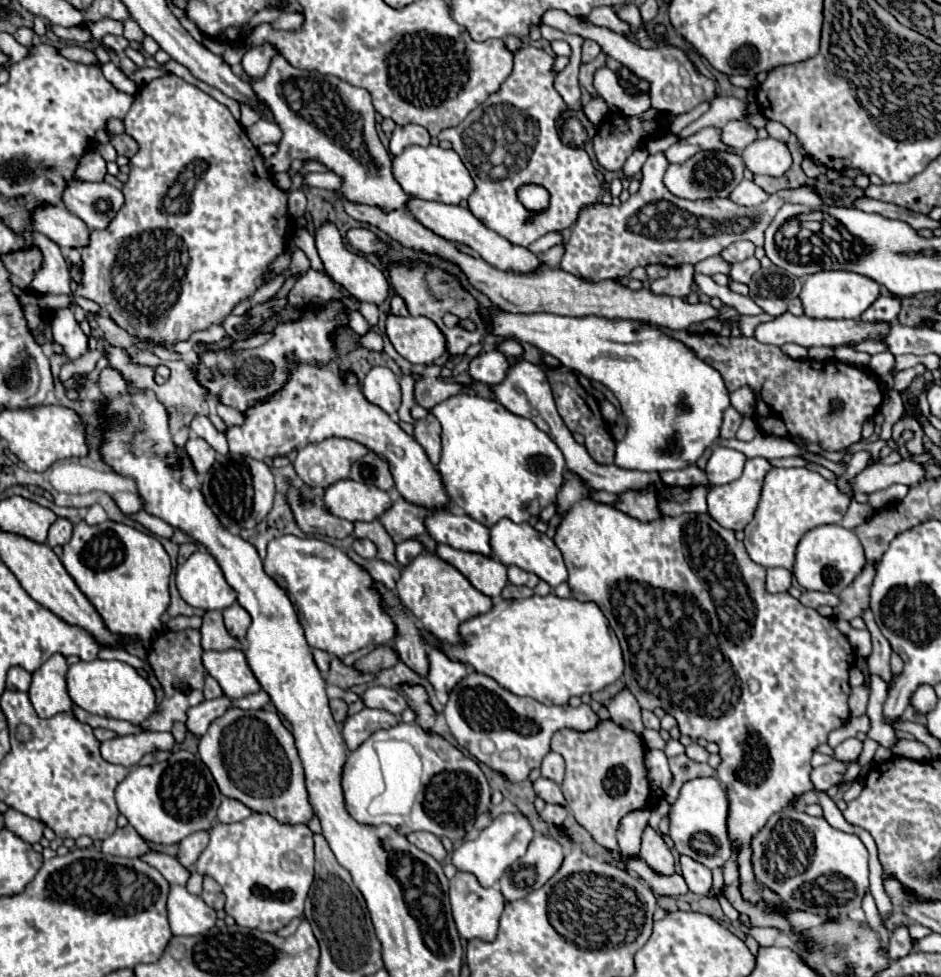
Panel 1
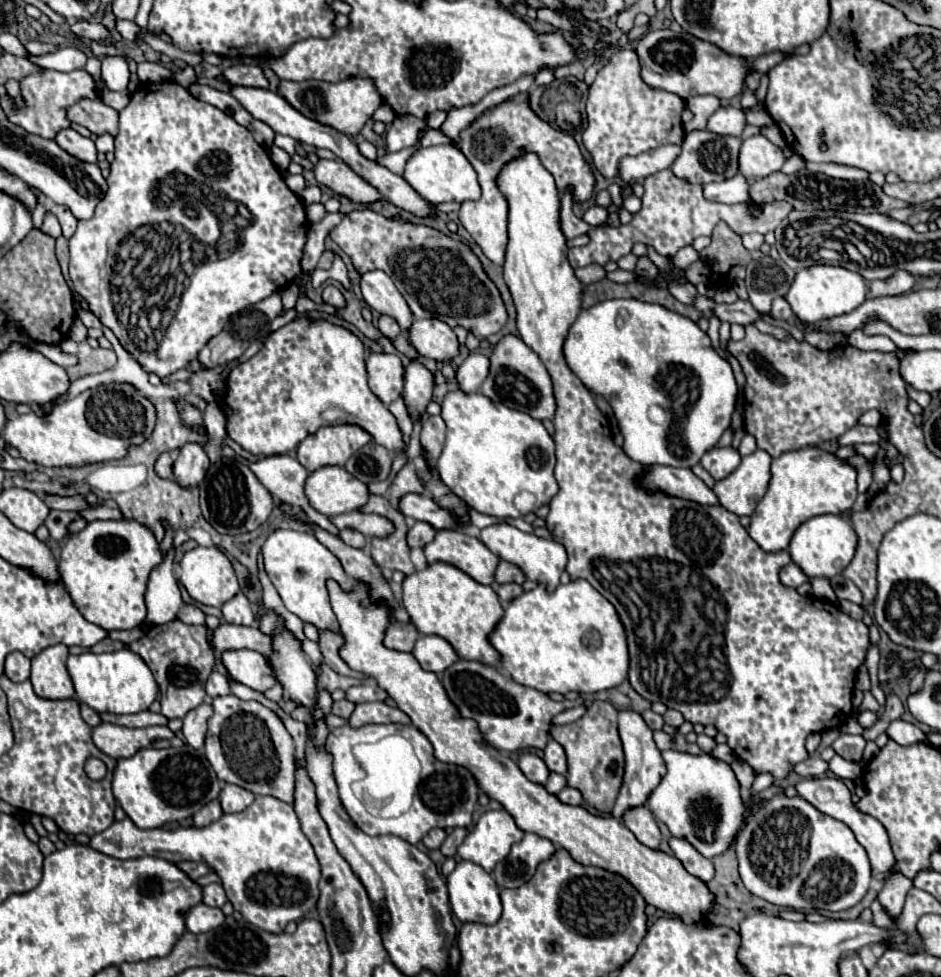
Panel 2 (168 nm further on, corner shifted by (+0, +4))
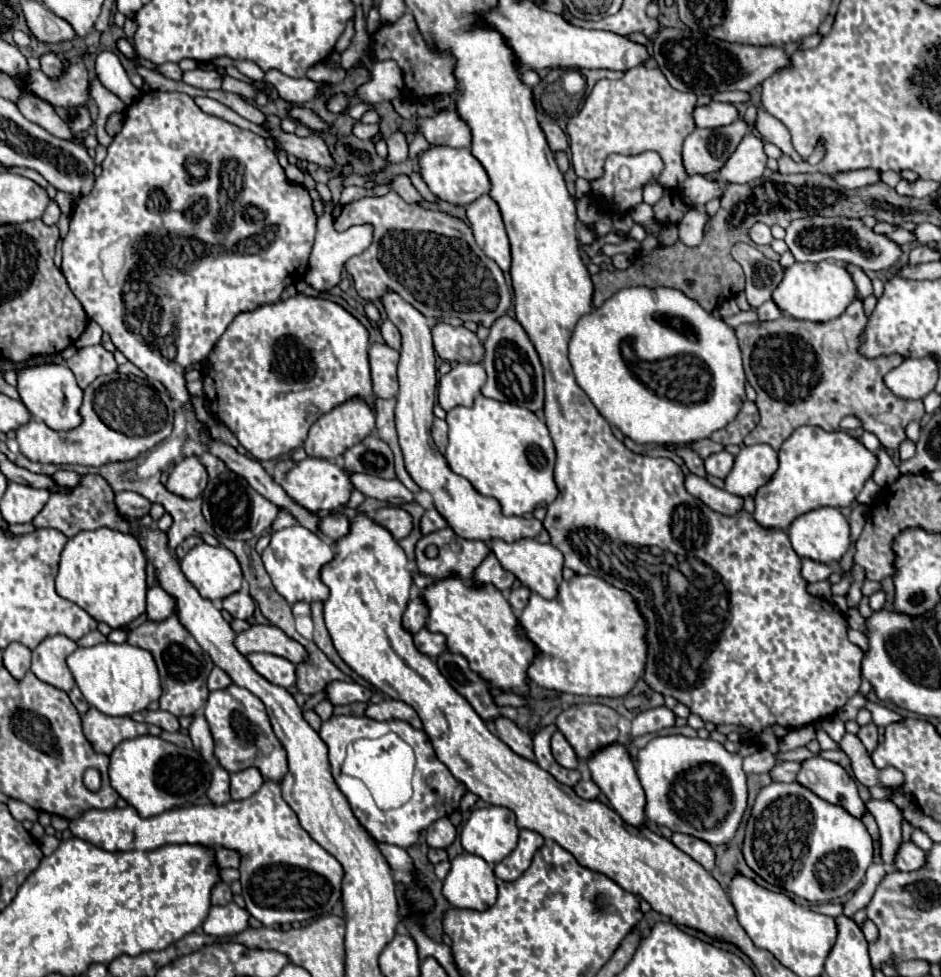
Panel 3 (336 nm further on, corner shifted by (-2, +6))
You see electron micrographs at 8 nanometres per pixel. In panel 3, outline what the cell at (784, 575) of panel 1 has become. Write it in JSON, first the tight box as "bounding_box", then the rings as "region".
{"bounding_box":[802,558,834,582],"region":[[[810,558],[802,560],[802,576],[808,582],[818,582],[818,580],[828,580],[830,574],[834,572],[834,568],[830,564],[822,564],[822,562],[814,562]]]}

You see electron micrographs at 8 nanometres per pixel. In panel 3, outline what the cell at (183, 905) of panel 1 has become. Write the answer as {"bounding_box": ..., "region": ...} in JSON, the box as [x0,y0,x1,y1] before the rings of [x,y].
{"bounding_box":[202,902,250,936],"region":[[[230,902],[226,906],[212,906],[202,928],[210,936],[230,936],[250,928],[248,920],[248,910],[240,908],[236,902]]]}

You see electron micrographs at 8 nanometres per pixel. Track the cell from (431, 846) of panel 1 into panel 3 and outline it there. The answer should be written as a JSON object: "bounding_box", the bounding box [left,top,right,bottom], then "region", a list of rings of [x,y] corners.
{"bounding_box":[426,818,456,848],"region":[[[440,818],[426,830],[426,842],[430,848],[448,848],[456,838],[456,828],[448,818]]]}

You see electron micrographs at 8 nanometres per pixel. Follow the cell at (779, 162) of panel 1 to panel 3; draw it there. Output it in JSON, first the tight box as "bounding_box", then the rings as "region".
{"bounding_box":[718,134,766,184],"region":[[[746,134],[730,160],[718,170],[718,178],[722,182],[736,182],[746,184],[756,180],[764,174],[766,168],[766,154],[762,150],[762,140],[754,134]]]}

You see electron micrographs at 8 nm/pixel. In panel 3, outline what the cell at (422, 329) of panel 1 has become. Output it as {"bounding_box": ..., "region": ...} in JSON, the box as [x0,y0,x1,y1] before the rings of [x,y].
{"bounding_box":[432,324,484,362],"region":[[[436,324],[432,328],[434,348],[446,362],[482,362],[484,346],[474,332],[464,326]]]}

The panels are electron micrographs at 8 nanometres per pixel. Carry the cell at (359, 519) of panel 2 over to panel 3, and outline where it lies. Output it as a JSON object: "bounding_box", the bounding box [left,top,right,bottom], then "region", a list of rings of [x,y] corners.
{"bounding_box":[374,506,414,540],"region":[[[388,506],[388,508],[378,510],[374,514],[374,520],[378,524],[386,526],[396,540],[406,538],[412,532],[412,526],[414,526],[412,524],[412,516],[404,508],[400,508],[400,506]]]}

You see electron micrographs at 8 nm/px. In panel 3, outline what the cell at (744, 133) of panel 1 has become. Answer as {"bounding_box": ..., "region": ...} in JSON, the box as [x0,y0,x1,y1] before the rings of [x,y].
{"bounding_box":[692,102,738,128],"region":[[[710,102],[706,106],[696,106],[692,118],[698,128],[718,128],[718,126],[732,124],[738,118],[738,110],[734,104]]]}

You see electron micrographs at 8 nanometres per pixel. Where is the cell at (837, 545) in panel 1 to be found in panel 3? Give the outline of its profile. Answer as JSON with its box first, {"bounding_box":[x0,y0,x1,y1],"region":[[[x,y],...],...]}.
{"bounding_box":[788,508,850,564],"region":[[[816,508],[798,516],[790,524],[788,536],[790,536],[794,552],[800,558],[812,558],[822,564],[836,564],[850,546],[850,526],[838,508]]]}

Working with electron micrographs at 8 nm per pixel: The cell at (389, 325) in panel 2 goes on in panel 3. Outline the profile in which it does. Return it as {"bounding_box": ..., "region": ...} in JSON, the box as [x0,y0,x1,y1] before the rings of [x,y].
{"bounding_box":[380,320,402,350],"region":[[[384,320],[384,322],[380,324],[380,330],[382,330],[382,336],[384,336],[386,344],[388,344],[390,348],[394,348],[394,350],[400,350],[402,342],[400,342],[400,332],[398,332],[398,328],[396,328],[390,320]]]}

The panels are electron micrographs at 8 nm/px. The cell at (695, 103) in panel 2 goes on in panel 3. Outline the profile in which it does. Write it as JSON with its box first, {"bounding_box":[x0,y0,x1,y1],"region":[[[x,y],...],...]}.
{"bounding_box":[712,91,750,104],"region":[[[741,91],[716,92],[716,94],[712,95],[712,101],[728,102],[733,104],[746,102],[749,99],[750,99],[750,94]]]}

